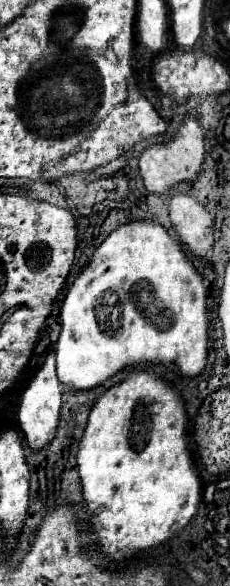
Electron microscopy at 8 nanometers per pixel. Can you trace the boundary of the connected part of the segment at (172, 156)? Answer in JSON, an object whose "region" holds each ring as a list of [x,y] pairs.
{"region":[[[186,115],[176,137],[168,143],[148,145],[142,151],[138,165],[140,165],[140,173],[142,173],[146,189],[150,193],[164,193],[166,189],[170,189],[172,185],[176,185],[180,181],[194,179],[202,167],[202,161],[204,161],[204,131],[192,115]]]}

